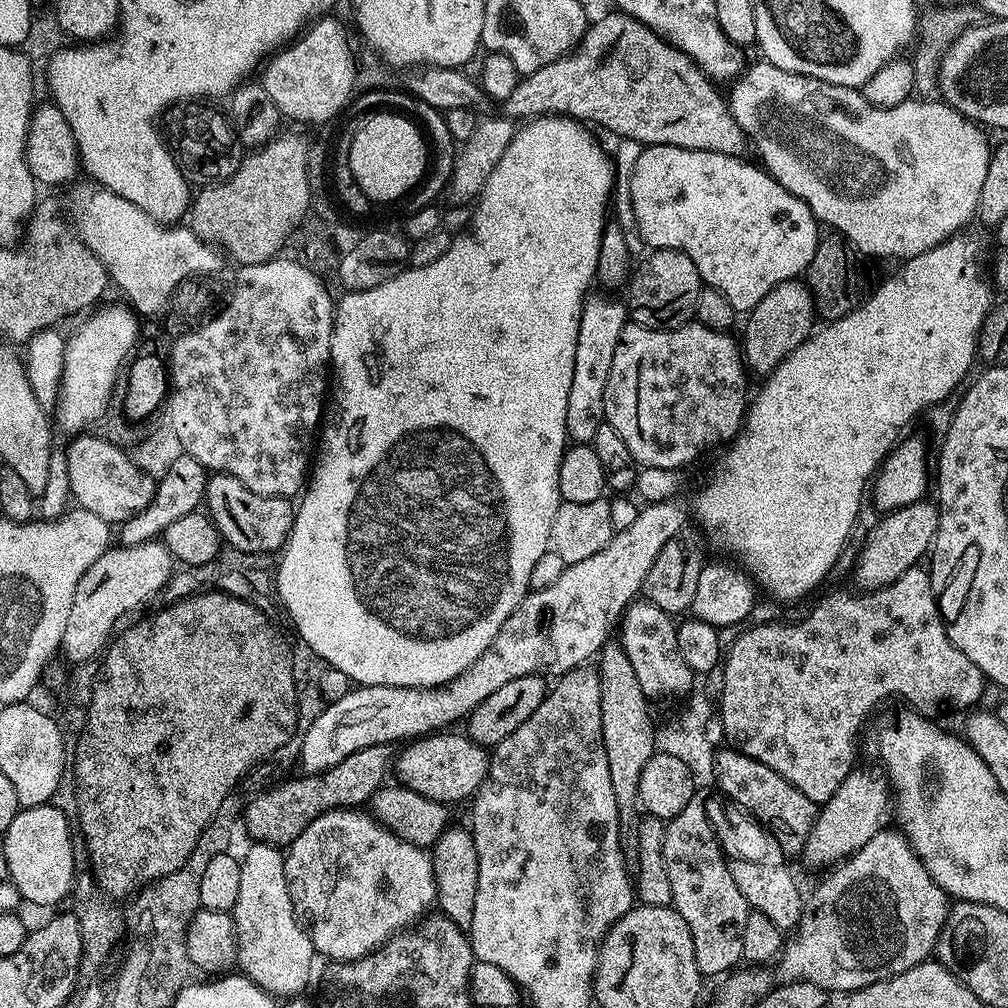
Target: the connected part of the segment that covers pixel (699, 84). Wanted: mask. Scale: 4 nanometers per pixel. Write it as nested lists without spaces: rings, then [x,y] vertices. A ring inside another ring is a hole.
[[[619,10],[611,11],[589,23],[583,38],[571,52],[542,66],[542,70],[534,70],[523,77],[518,86],[514,86],[514,94],[502,101],[503,115],[514,122],[549,114],[571,116],[573,120],[601,124],[608,132],[637,140],[640,146],[665,144],[686,150],[743,157],[746,152],[744,131],[729,110],[727,99],[716,93],[717,85],[703,69],[687,53],[668,43],[660,33],[652,31],[642,21]]]

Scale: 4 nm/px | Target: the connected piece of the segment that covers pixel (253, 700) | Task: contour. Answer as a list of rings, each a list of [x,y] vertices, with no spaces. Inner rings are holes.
[[[204,596],[189,600],[187,604],[180,604],[180,607],[172,608],[172,611],[163,615],[155,615],[155,620],[147,615],[140,627],[128,632],[127,636],[112,649],[108,665],[104,667],[103,676],[96,687],[91,720],[88,722],[83,740],[80,741],[77,769],[73,773],[74,807],[83,812],[84,832],[88,834],[96,872],[99,872],[103,884],[113,892],[127,892],[130,888],[136,887],[136,884],[156,884],[156,890],[162,890],[164,886],[160,884],[160,880],[147,880],[151,876],[160,875],[164,876],[164,880],[178,880],[172,876],[184,872],[192,862],[192,856],[196,854],[200,840],[204,838],[199,834],[200,828],[204,828],[204,820],[208,820],[216,804],[220,804],[220,796],[224,796],[224,792],[228,792],[228,788],[232,788],[234,782],[245,779],[249,775],[247,772],[259,760],[274,755],[278,748],[283,749],[286,746],[286,733],[298,728],[296,716],[298,710],[293,705],[288,654],[284,644],[277,639],[276,633],[272,632],[272,628],[269,628],[260,613],[254,612],[246,604],[229,600],[228,597]],[[131,852],[140,852],[144,865],[133,872],[128,872],[128,855]]]

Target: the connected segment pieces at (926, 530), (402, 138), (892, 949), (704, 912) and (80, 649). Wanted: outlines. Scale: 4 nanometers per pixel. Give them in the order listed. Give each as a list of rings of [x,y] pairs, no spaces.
[[[925,498],[879,517],[881,520],[869,530],[868,537],[860,548],[856,580],[861,589],[885,588],[902,574],[906,574],[906,570],[917,567],[921,558],[929,555],[940,532],[940,509],[930,501],[931,499]]]
[[[380,110],[368,118],[348,141],[350,170],[366,198],[377,205],[388,204],[409,191],[408,196],[425,179],[430,168],[430,148],[417,121],[399,111]]]
[[[896,830],[874,834],[866,846],[853,852],[828,874],[813,890],[812,897],[804,900],[800,925],[780,954],[781,981],[805,980],[829,994],[851,994],[879,980],[902,974],[933,955],[936,939],[948,917],[950,897],[936,885],[903,834]]]
[[[692,796],[685,808],[665,823],[662,858],[666,858],[666,875],[670,877],[671,907],[682,914],[686,926],[690,926],[694,962],[698,962],[701,977],[723,977],[744,960],[742,930],[750,909],[730,874],[728,860],[710,826],[707,803],[702,796]]]
[[[159,539],[109,547],[98,558],[98,562],[94,562],[94,566],[90,566],[90,570],[78,578],[78,590],[74,590],[70,618],[66,618],[66,634],[62,634],[60,643],[62,656],[65,656],[63,659],[75,666],[83,666],[94,659],[107,642],[108,636],[114,632],[116,624],[161,592],[173,575],[172,555]]]

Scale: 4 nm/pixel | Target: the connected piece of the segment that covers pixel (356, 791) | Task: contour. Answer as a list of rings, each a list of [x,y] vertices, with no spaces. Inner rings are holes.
[[[393,745],[366,746],[366,750],[358,750],[354,754],[350,754],[350,758],[342,758],[342,762],[338,762],[338,766],[332,766],[328,771],[302,774],[300,778],[294,778],[258,795],[249,806],[247,803],[242,820],[245,820],[246,830],[252,836],[250,838],[253,841],[287,846],[314,818],[320,817],[324,812],[334,808],[356,808],[367,805],[371,801],[372,795],[384,787],[393,768]]]

